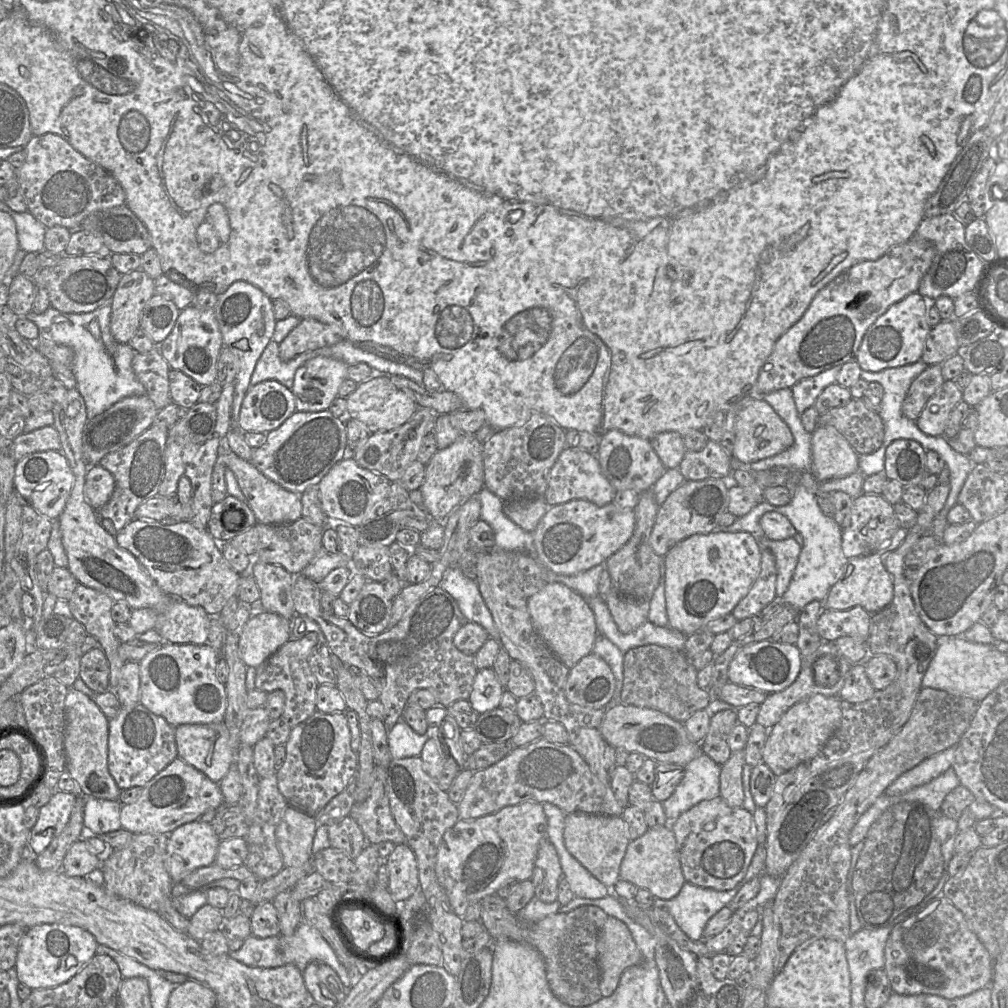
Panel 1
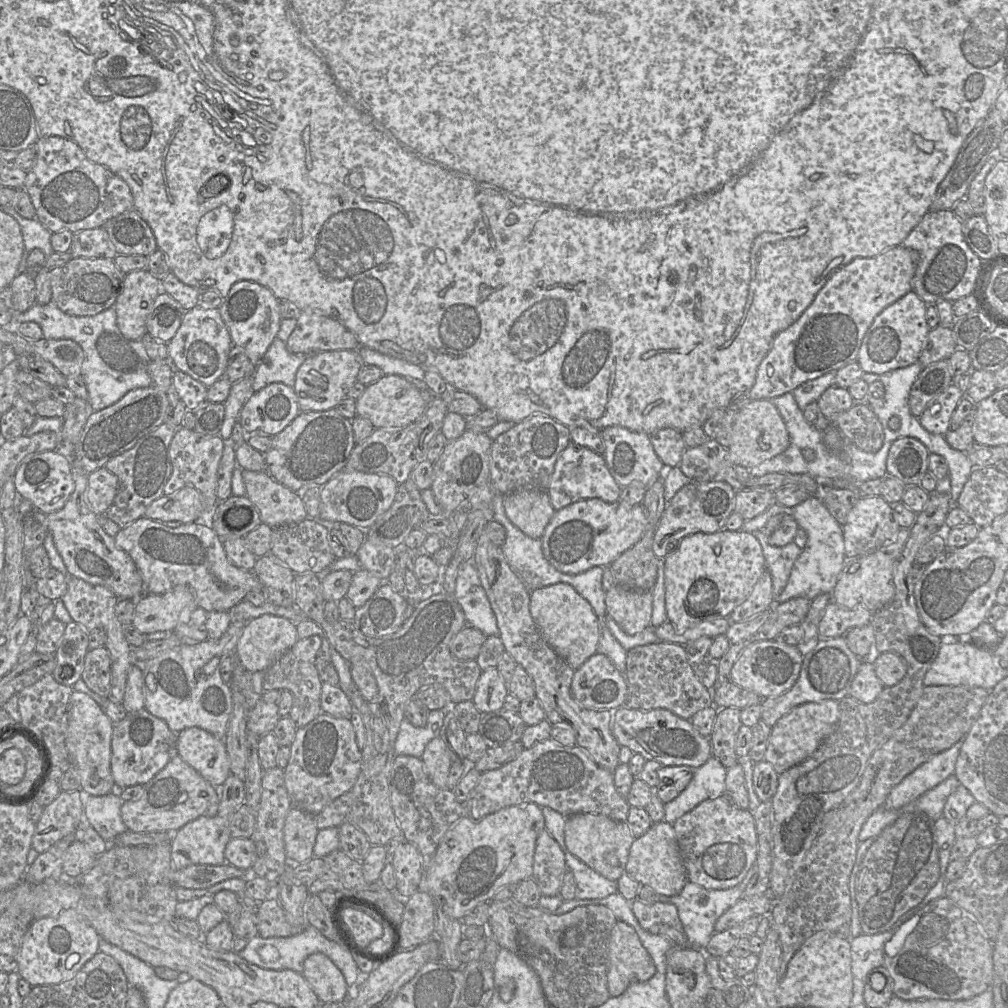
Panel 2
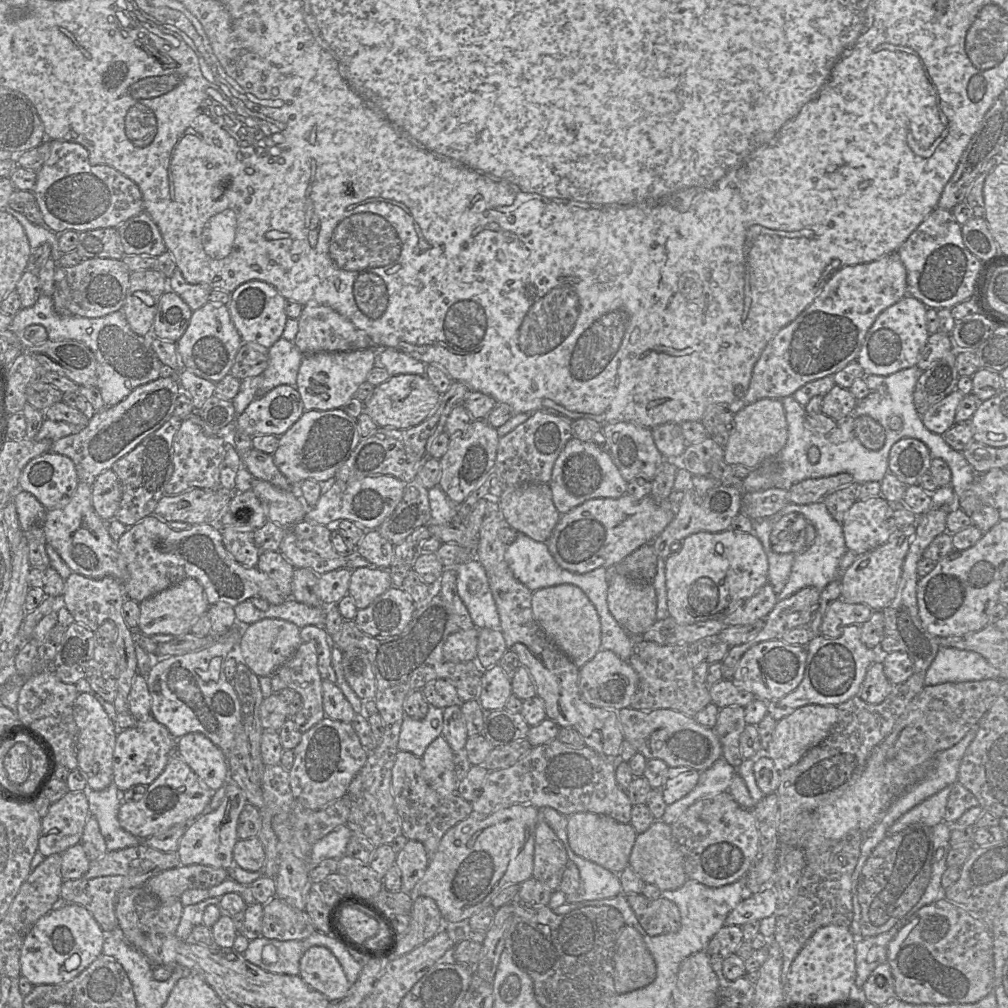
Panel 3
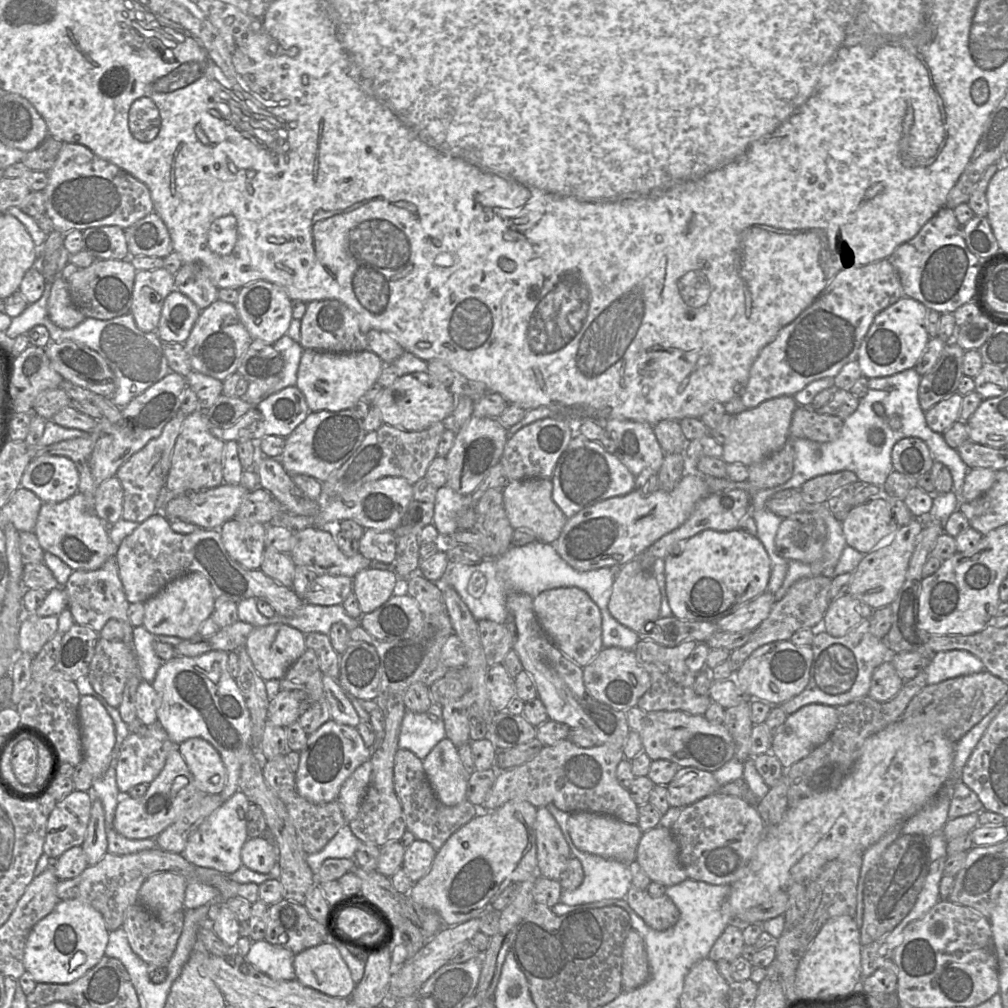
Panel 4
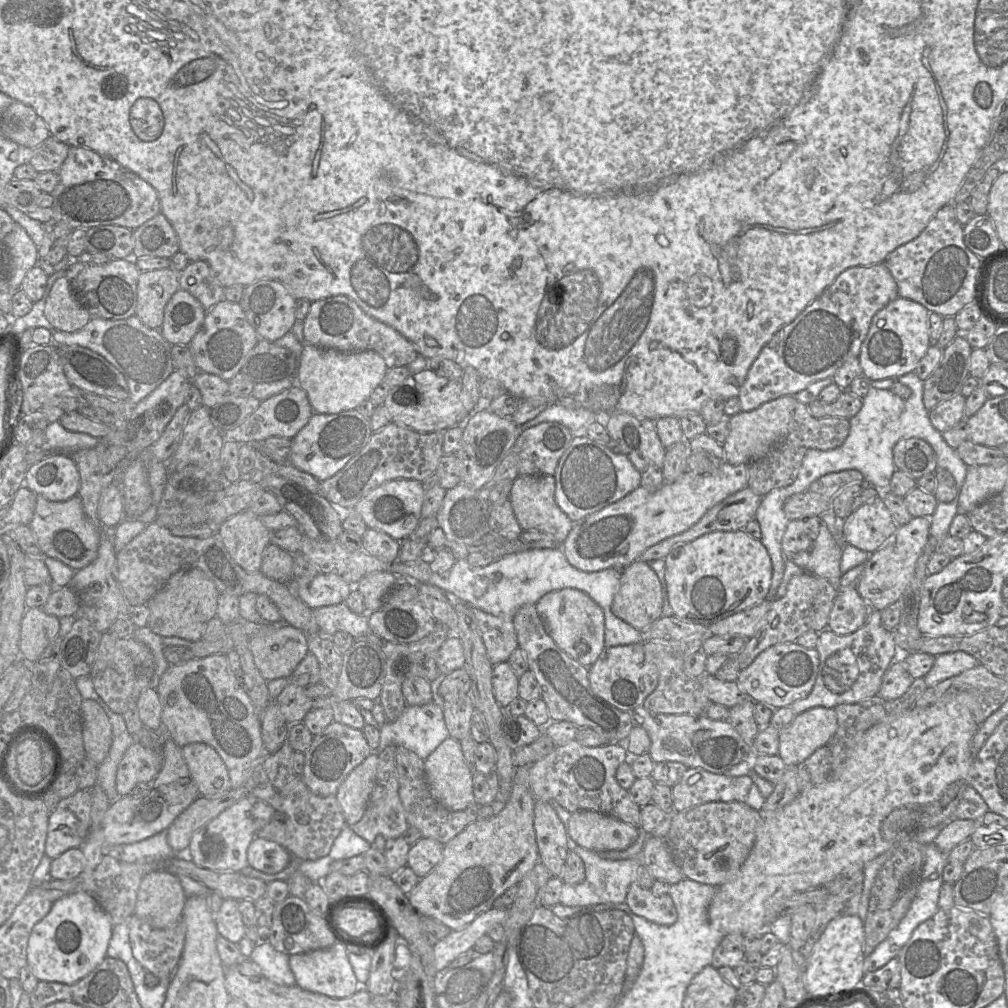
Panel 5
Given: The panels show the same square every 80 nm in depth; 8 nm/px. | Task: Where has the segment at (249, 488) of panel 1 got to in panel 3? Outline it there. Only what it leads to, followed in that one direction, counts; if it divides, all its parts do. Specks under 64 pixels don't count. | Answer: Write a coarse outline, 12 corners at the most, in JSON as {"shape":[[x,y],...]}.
{"shape":[[257,478],[252,490],[268,520],[290,527],[307,513],[295,490]]}

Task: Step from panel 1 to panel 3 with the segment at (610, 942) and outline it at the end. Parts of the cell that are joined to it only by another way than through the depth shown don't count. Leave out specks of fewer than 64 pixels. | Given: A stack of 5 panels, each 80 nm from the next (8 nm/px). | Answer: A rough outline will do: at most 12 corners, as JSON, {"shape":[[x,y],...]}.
{"shape":[[625,925],[614,955],[614,987],[624,994],[653,982],[655,962]]}

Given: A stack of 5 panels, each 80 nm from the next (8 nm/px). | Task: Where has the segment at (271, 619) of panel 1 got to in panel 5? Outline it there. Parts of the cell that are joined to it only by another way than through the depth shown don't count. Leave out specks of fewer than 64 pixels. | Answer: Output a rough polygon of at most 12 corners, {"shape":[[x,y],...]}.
{"shape":[[290,625],[250,639],[266,681],[288,678],[309,653]]}

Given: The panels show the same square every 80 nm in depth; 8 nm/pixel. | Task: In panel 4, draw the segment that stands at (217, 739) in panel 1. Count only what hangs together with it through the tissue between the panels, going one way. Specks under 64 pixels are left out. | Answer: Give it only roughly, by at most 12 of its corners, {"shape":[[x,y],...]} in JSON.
{"shape":[[200,737],[177,745],[198,789],[220,794],[226,768]]}

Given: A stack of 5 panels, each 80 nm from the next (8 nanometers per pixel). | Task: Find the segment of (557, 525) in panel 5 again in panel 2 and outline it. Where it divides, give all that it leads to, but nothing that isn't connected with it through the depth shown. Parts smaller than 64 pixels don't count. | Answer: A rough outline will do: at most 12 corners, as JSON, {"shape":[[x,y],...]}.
{"shape":[[548,491],[503,495],[508,519],[541,538],[555,513]]}

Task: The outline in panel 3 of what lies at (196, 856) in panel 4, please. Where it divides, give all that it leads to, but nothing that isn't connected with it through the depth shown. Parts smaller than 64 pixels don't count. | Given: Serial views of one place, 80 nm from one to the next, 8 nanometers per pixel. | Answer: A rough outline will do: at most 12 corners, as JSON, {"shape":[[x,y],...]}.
{"shape":[[228,781],[218,808],[197,817],[176,851],[181,865],[237,866],[248,801]]}

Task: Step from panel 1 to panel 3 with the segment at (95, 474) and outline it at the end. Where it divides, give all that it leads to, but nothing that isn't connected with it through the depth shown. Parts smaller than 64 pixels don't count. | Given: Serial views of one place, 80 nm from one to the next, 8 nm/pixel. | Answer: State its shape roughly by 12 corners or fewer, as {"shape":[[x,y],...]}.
{"shape":[[111,469],[91,485],[91,502],[104,521],[115,520],[122,485]]}

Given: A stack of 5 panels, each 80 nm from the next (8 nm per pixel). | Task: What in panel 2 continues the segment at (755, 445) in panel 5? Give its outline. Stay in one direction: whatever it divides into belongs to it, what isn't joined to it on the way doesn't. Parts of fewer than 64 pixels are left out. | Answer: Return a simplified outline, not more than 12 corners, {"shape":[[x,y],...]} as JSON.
{"shape":[[771,400],[736,413],[729,462],[753,468],[790,444]]}

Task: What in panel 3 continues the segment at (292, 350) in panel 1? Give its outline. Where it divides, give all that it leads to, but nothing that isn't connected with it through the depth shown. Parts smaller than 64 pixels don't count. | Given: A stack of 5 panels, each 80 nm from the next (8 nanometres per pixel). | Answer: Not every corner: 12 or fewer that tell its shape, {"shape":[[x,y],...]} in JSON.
{"shape":[[304,305],[293,342],[304,355],[373,346],[328,305]]}

